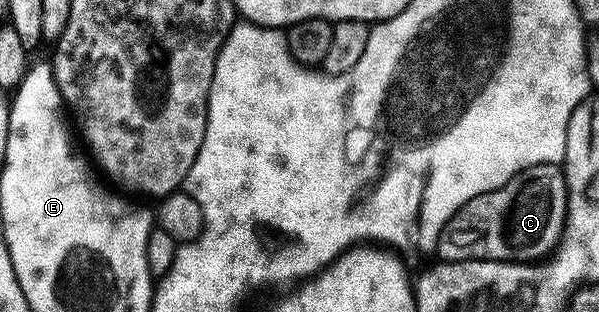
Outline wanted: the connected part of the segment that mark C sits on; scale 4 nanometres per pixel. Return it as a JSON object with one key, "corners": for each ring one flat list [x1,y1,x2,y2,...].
{"corners":[[558,165,525,168,504,186,469,200,445,224,434,253,444,262,464,262,487,258,491,262,539,260,554,251,567,221,567,188,564,171]]}

